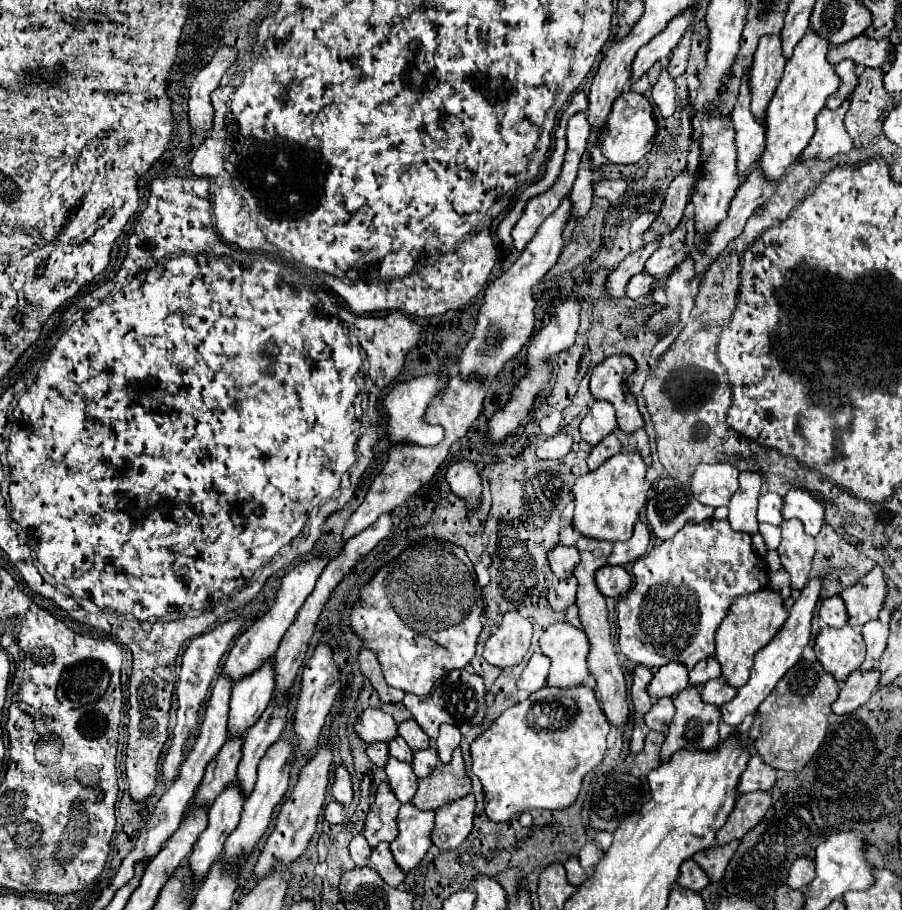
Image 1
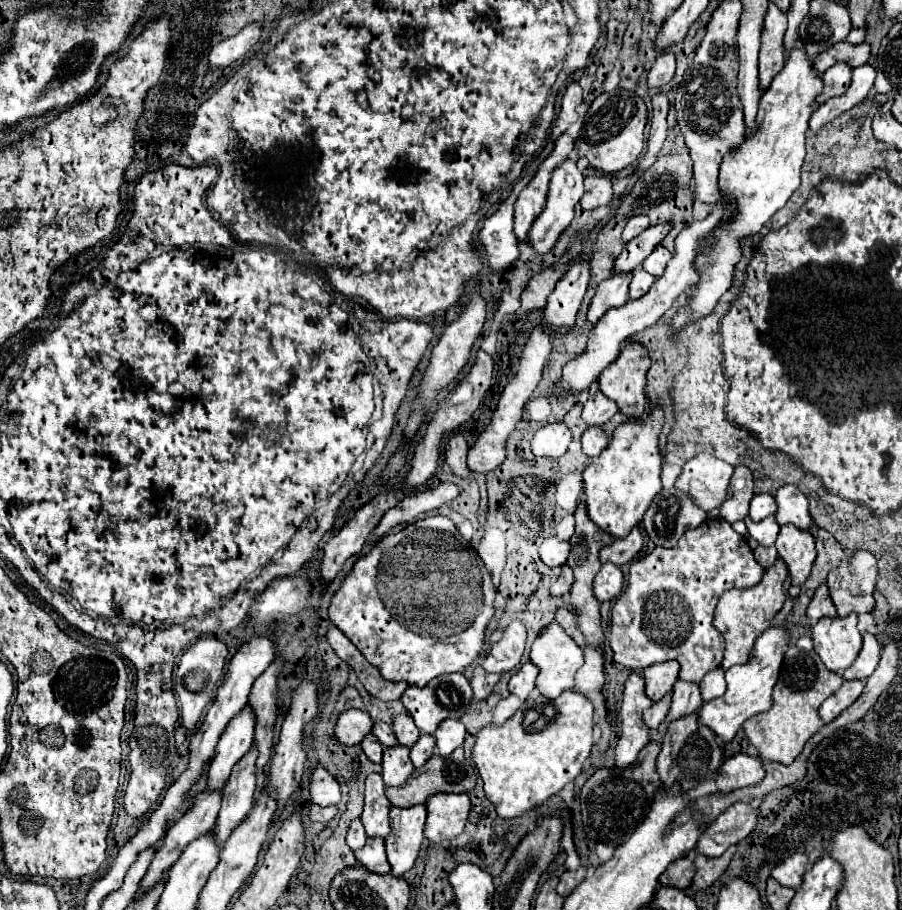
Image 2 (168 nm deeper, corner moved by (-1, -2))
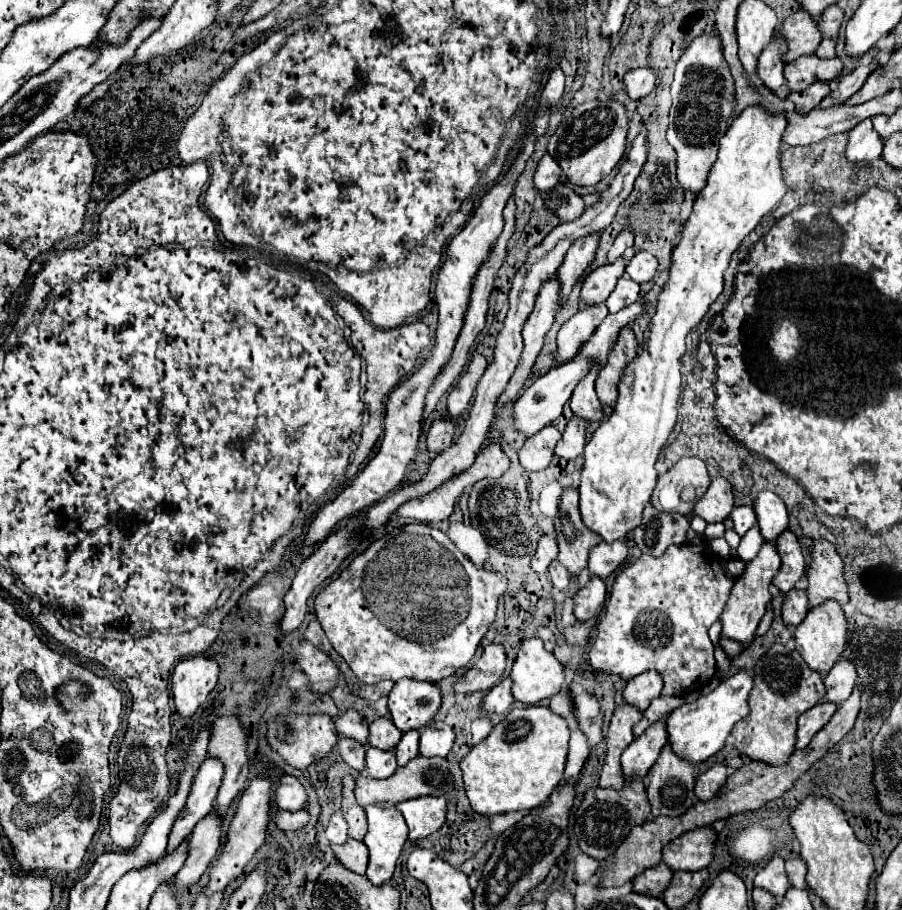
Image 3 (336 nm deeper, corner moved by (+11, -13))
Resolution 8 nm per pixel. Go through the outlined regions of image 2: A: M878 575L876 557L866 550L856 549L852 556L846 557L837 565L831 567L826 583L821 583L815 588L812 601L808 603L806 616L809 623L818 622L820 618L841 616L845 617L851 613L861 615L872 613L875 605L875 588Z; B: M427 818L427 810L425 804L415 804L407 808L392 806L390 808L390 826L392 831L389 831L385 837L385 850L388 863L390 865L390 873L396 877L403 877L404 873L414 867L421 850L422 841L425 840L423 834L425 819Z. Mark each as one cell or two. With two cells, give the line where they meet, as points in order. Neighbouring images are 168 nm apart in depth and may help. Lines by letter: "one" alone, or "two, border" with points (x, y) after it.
A: two, border (825, 583), (828, 597), (835, 607), (837, 614)
B: one

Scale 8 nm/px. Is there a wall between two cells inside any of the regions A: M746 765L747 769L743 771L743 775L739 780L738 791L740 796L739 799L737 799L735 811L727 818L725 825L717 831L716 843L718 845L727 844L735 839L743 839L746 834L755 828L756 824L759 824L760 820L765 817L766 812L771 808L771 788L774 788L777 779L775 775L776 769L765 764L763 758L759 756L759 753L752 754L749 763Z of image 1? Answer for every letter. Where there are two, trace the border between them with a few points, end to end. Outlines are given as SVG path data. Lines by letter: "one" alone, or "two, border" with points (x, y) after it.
A: two, border (770, 792), (758, 789), (756, 791), (740, 793)

